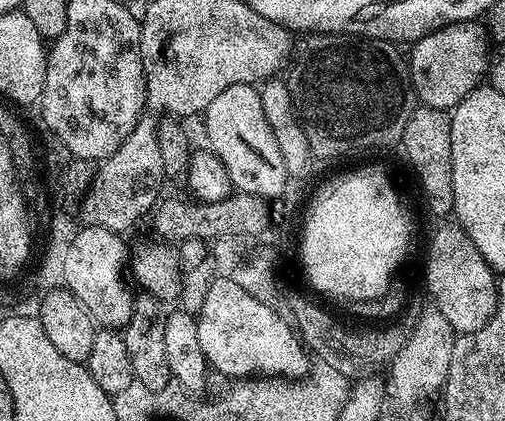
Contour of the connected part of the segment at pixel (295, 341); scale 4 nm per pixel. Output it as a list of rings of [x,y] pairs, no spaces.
[[[216,276],[215,282],[209,287],[205,295],[205,303],[201,303],[201,311],[197,315],[197,339],[201,339],[201,351],[205,351],[205,359],[212,370],[224,373],[230,379],[247,379],[252,375],[293,375],[306,374],[305,346],[296,330],[287,325],[271,310],[272,306],[265,301],[253,299],[241,283],[235,281],[234,276]]]

